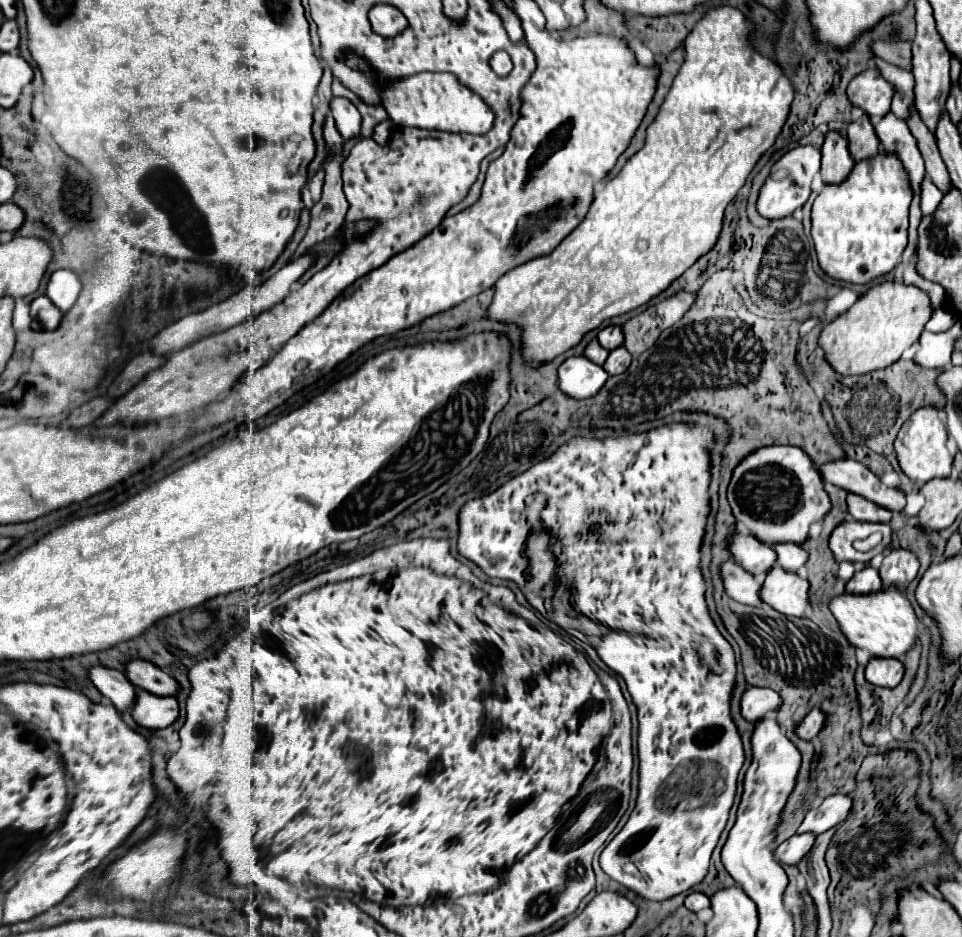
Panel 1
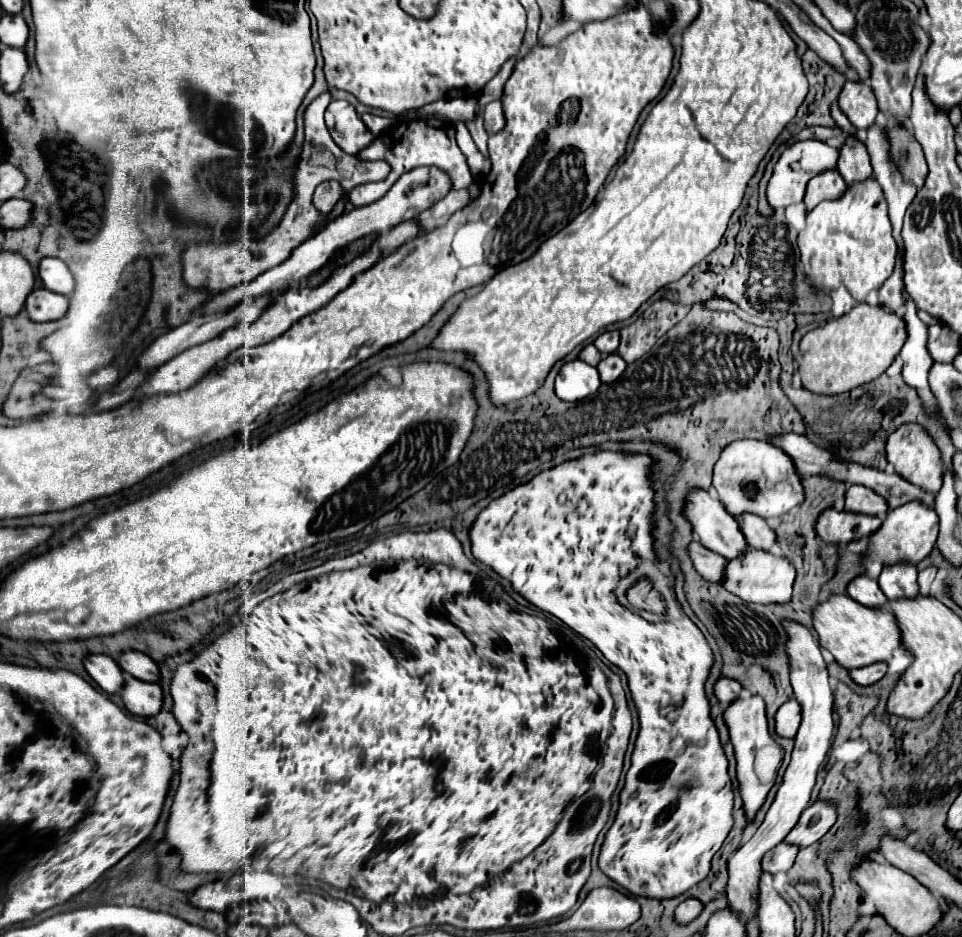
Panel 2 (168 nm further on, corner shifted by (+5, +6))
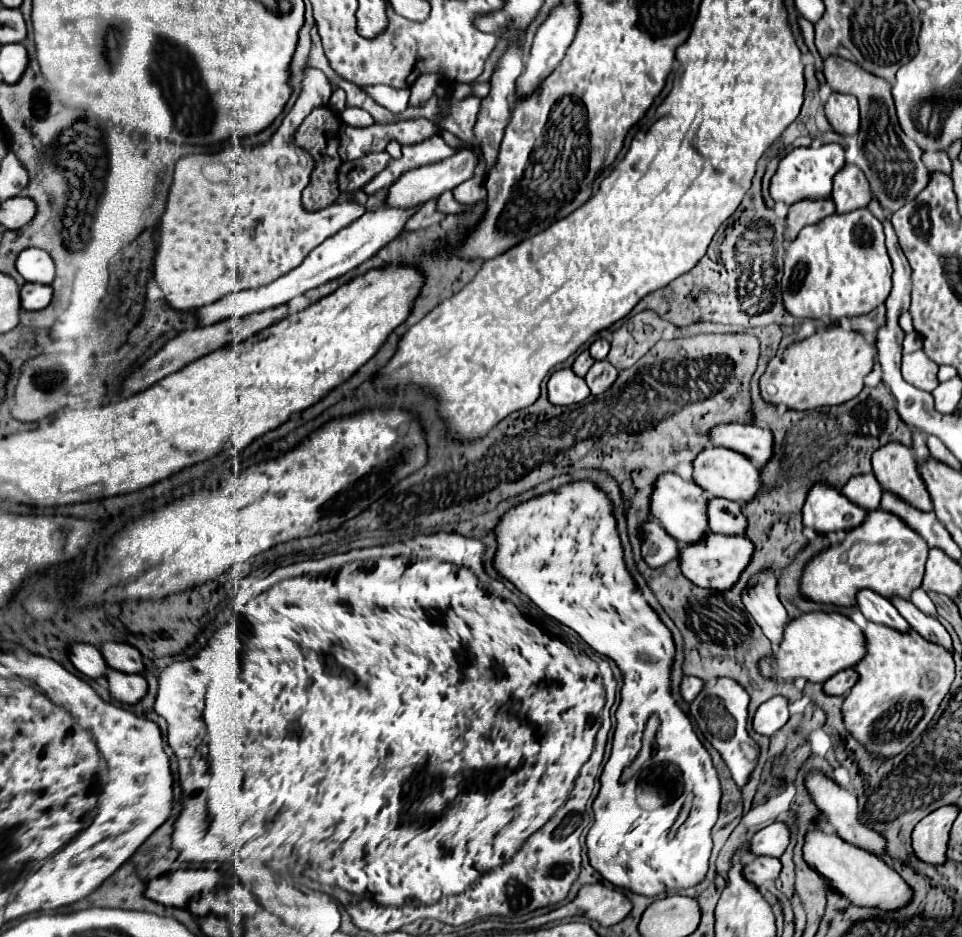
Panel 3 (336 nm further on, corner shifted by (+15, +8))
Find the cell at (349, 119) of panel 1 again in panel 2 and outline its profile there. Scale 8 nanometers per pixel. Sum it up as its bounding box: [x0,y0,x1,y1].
[325,101,373,155]

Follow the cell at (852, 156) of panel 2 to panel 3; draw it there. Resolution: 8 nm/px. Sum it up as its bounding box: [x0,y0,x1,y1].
[831,163,871,211]

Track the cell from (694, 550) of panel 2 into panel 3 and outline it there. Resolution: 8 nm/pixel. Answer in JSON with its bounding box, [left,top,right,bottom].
[641,519,679,567]

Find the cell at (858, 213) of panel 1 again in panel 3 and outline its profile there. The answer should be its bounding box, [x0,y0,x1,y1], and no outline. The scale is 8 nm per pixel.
[781,209,891,321]

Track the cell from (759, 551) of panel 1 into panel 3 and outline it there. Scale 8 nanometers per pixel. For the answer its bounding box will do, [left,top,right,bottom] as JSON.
[651,473,709,547]

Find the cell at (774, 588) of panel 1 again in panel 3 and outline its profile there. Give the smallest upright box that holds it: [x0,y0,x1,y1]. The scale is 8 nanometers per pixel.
[681,531,755,591]

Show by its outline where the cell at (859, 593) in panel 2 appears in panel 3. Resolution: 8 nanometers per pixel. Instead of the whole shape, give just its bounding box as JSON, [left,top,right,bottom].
[857,589,909,631]

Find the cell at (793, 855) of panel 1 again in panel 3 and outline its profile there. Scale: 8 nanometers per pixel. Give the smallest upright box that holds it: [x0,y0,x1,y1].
[743,855,781,887]

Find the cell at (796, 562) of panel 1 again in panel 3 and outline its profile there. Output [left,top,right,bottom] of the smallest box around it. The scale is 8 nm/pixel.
[709,499,747,535]

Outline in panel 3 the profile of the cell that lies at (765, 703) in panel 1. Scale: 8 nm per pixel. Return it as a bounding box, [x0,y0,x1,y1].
[681,677,705,703]

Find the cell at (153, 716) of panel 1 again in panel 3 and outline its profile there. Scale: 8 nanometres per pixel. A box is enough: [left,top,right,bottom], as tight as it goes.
[107,669,147,705]

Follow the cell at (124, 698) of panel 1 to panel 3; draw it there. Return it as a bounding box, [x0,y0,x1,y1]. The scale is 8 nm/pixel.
[69,643,109,679]

